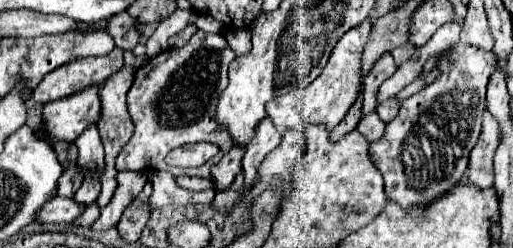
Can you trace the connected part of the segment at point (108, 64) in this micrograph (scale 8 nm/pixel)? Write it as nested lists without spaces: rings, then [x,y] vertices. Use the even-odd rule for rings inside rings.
[[[118,47],[104,57],[74,59],[70,63],[64,63],[64,67],[56,67],[50,75],[44,75],[44,79],[32,91],[32,99],[38,103],[48,103],[54,99],[68,97],[88,85],[108,79],[122,65],[122,49]]]

